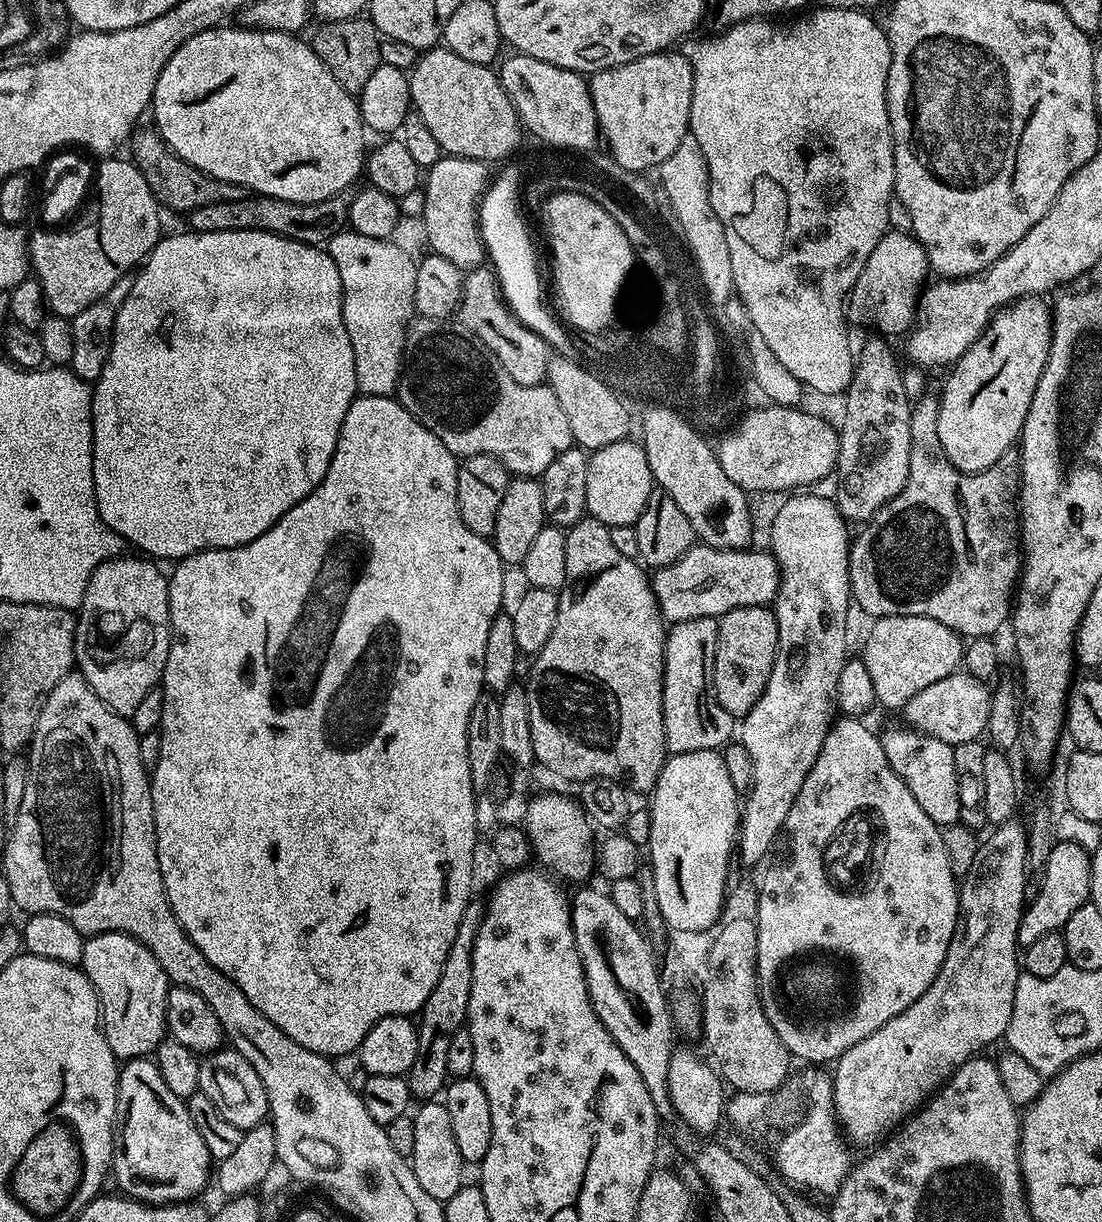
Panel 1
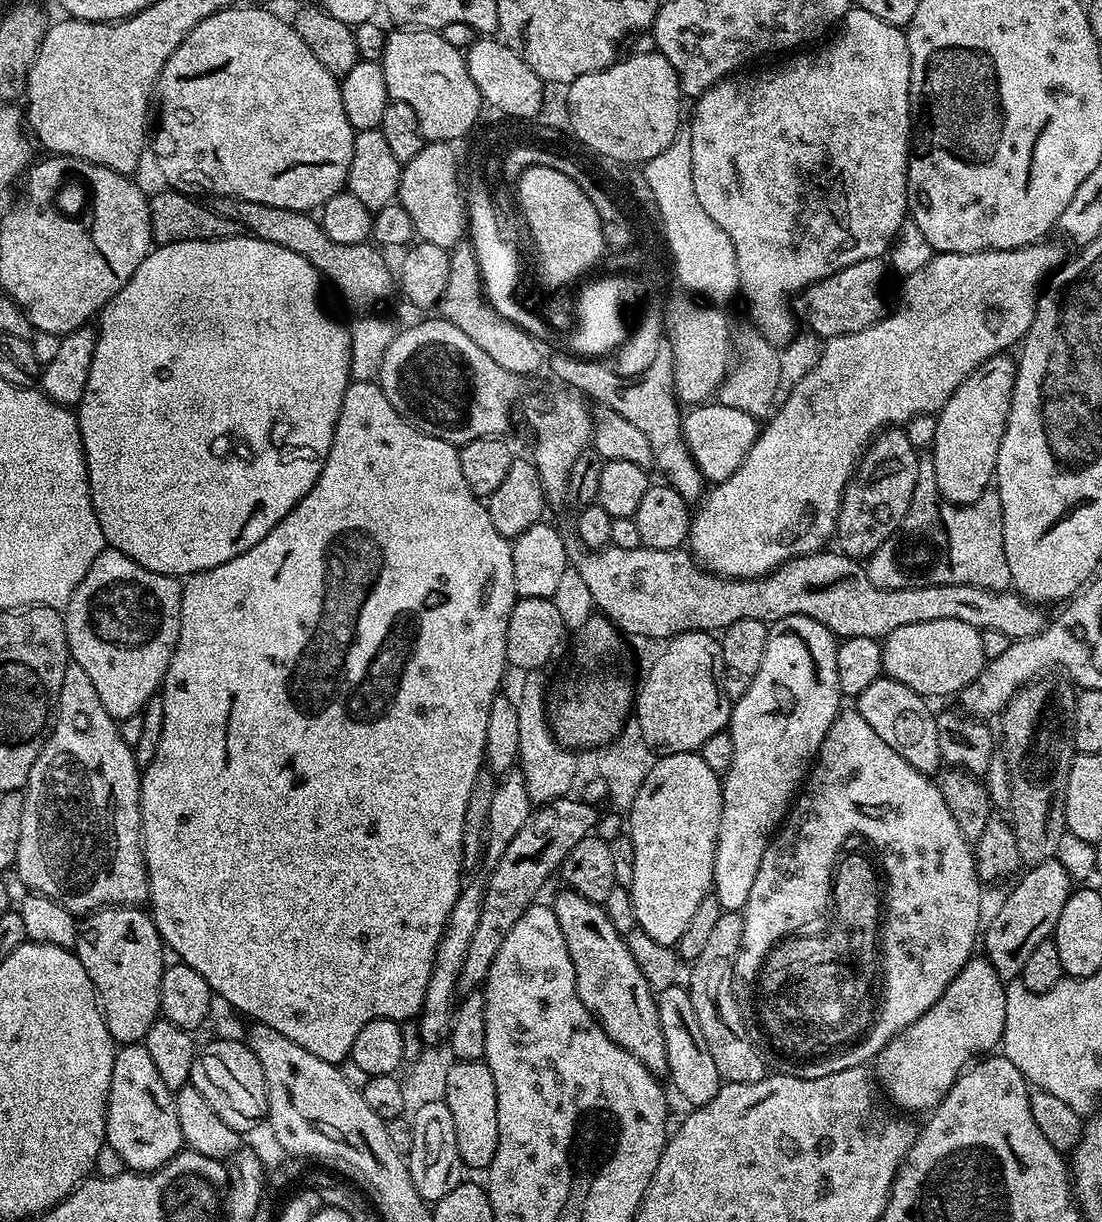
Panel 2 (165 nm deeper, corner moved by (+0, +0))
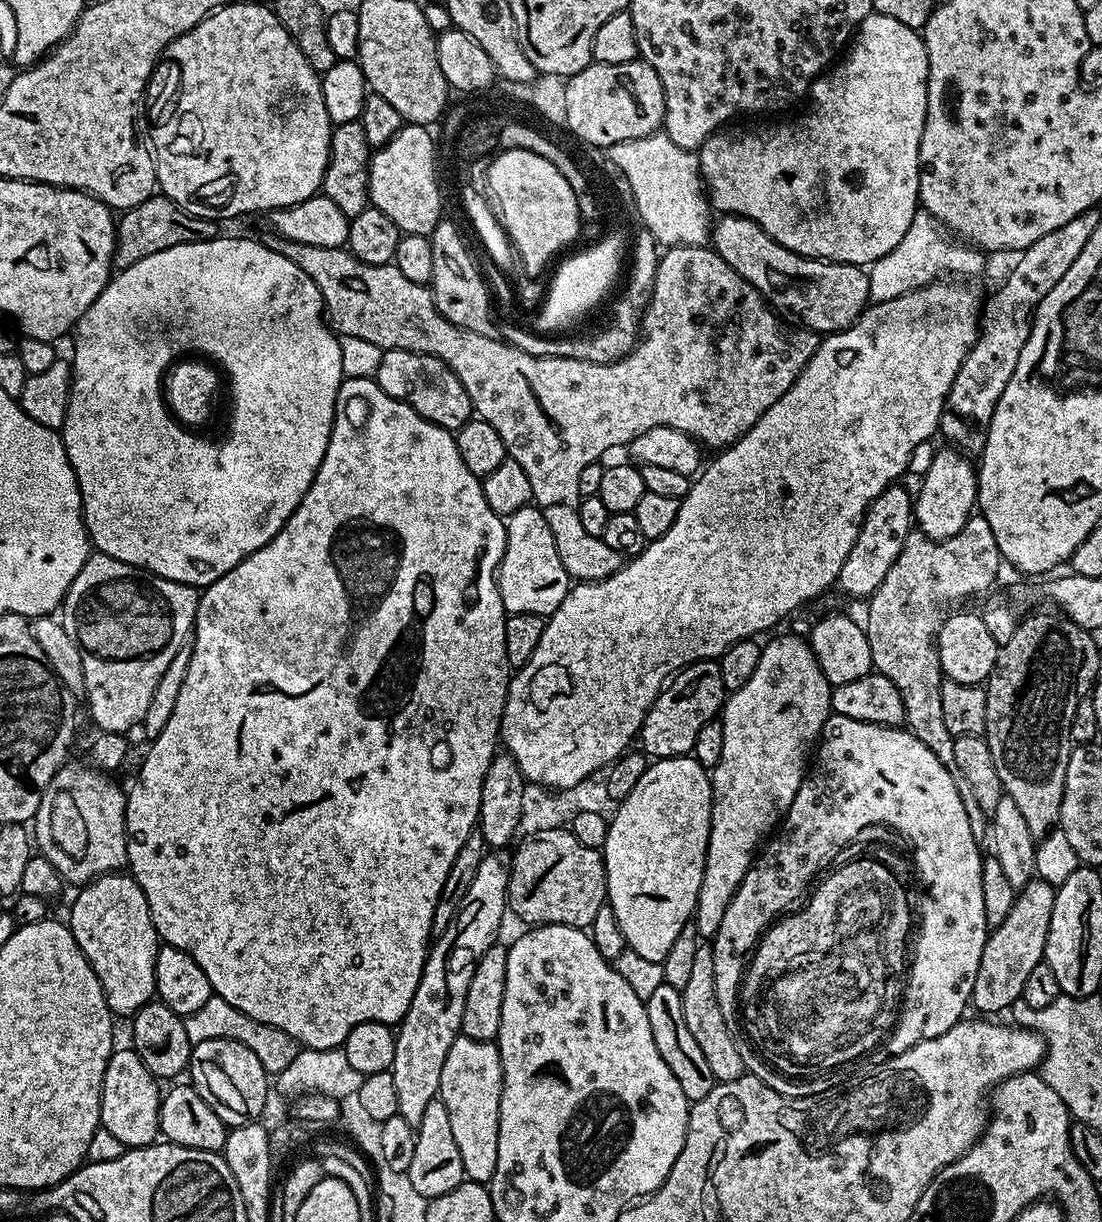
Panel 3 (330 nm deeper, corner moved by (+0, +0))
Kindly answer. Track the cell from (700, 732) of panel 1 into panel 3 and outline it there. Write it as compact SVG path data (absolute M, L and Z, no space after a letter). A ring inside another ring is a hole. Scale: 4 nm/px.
M699 660L683 668L668 681L646 714L638 737L639 743L644 743L643 751L652 758L689 755L694 738L698 738L698 730L721 715L725 699L722 674L716 660Z

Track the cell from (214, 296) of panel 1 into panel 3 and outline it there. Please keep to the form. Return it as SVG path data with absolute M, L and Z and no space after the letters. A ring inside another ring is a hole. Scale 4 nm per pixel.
M218 234L212 240L170 246L170 250L158 250L158 254L150 254L150 258L142 258L142 262L134 262L113 275L74 329L76 345L70 355L70 402L66 406L66 422L62 429L66 454L70 458L70 466L74 466L78 490L82 494L84 525L95 551L118 558L118 562L126 562L135 568L144 568L155 576L191 584L193 588L203 590L222 578L222 574L234 570L234 566L238 566L238 562L242 562L254 550L266 546L266 542L270 542L270 538L274 538L274 534L286 526L290 514L294 514L298 502L302 502L306 490L310 490L310 482L314 482L318 466L322 466L336 417L338 390L346 379L342 370L340 336L332 331L325 316L324 299L310 274L303 272L281 252L267 248L259 239L247 240L244 236ZM180 348L200 348L200 352L212 352L212 356L220 356L220 360L228 364L228 372L232 372L232 384L236 384L236 420L232 420L232 436L224 440L222 448L216 448L216 444L204 444L204 440L192 440L192 436L184 436L176 424L168 424L168 416L162 411L162 396L156 396L156 376L160 376L164 360L168 360L172 352L180 352ZM144 411L152 415L149 420L140 416L140 412ZM248 444L252 452L244 452Z

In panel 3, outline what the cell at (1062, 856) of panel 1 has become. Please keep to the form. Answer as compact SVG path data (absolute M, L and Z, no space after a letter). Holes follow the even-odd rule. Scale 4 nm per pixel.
M1034 878L1025 888L1016 893L1014 906L1010 906L1010 914L1002 926L991 929L988 933L988 941L982 950L982 962L978 962L978 978L974 978L974 990L970 1001L973 1009L977 1008L980 1014L996 1014L1011 1009L1012 1005L1022 997L1022 986L1026 986L1026 978L1034 966L1038 966L1044 959L1044 947L1046 946L1046 934L1050 930L1050 914L1054 914L1054 898L1056 888L1047 884L1045 880Z

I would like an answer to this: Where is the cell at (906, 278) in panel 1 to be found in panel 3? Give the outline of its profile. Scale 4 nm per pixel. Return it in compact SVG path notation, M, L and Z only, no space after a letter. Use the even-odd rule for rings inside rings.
M721 215L712 225L710 247L717 252L777 313L793 312L805 328L817 334L841 332L859 320L870 301L867 271L859 264L834 264L830 260L811 260L786 250L750 218Z

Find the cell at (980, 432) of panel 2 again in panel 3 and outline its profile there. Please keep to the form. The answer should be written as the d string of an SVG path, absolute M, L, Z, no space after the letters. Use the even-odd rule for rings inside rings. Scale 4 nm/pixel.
M952 446L941 447L934 454L930 468L919 481L920 493L914 496L914 520L919 531L931 540L954 538L974 514L978 504L978 468L963 452Z

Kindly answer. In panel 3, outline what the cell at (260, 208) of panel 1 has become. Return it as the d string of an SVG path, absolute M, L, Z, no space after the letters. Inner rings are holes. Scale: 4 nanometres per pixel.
M157 194L146 198L146 202L127 209L119 217L112 263L117 269L128 268L134 262L142 262L142 258L150 258L150 254L158 254L158 250L170 250L170 246L212 240L216 235L217 221L198 218L182 210L182 206L175 204L168 196Z

